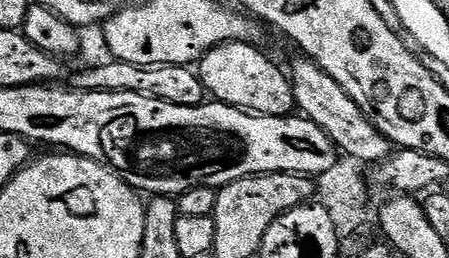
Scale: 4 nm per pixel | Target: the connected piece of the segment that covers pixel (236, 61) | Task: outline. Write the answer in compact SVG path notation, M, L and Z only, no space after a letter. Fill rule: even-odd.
M226 42L213 48L197 63L197 73L203 89L216 102L236 106L265 118L285 118L296 109L290 77L279 66L274 66L259 51L258 45L250 42Z

